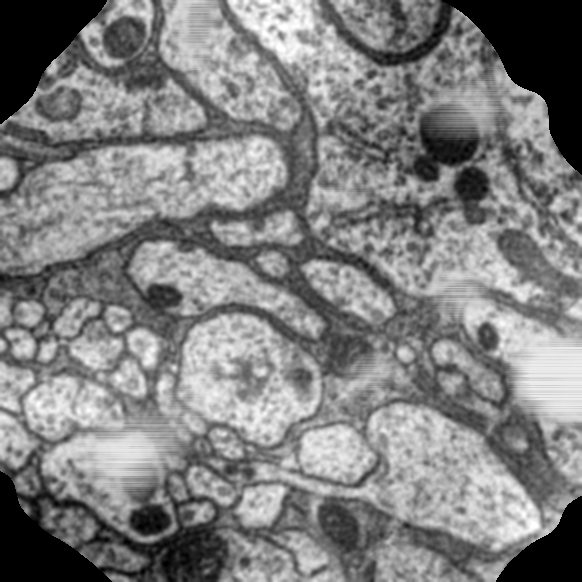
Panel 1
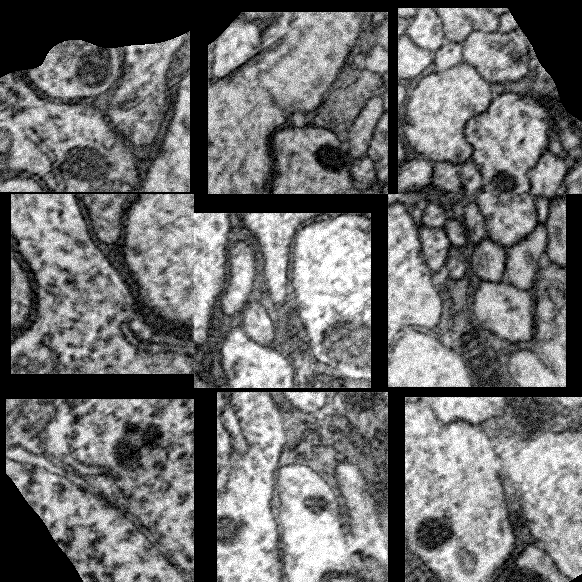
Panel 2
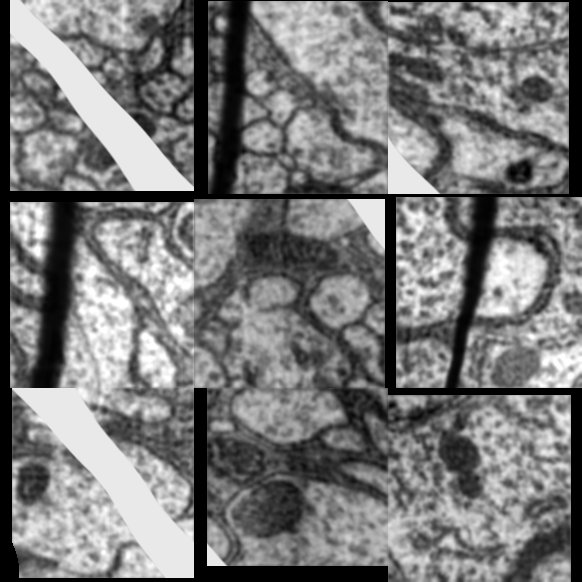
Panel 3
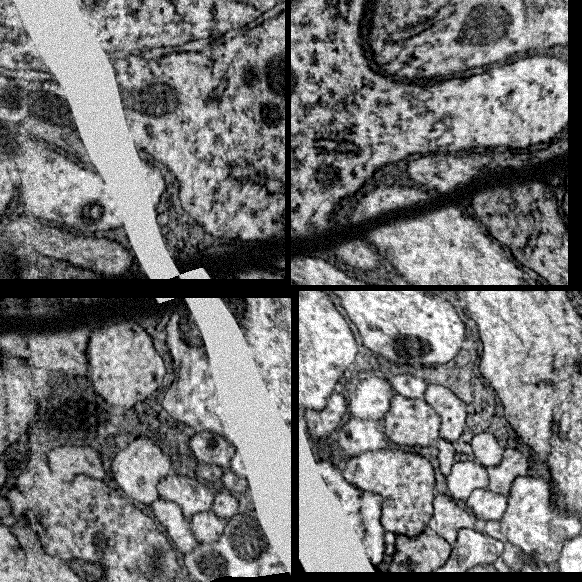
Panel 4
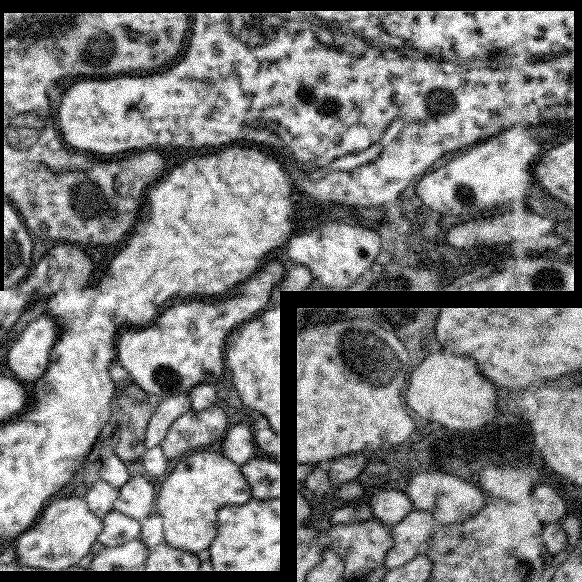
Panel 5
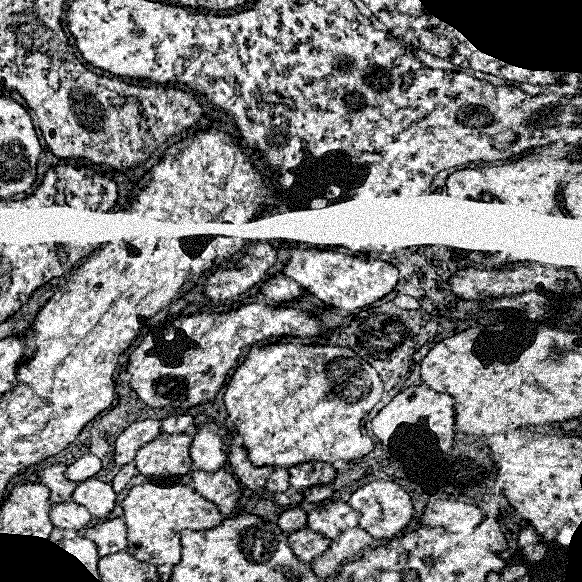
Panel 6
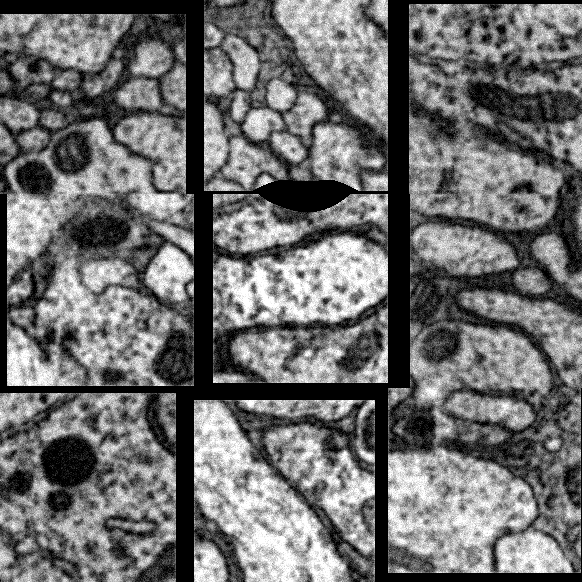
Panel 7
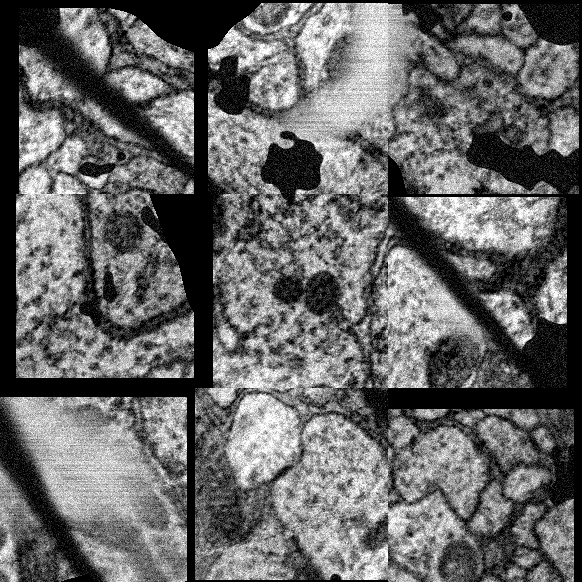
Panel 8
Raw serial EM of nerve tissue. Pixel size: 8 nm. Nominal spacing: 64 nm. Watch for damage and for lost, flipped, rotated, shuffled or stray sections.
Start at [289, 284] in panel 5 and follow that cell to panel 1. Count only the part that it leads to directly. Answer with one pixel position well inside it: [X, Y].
[274, 264]

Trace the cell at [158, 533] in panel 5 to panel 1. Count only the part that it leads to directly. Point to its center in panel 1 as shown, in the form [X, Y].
[7, 385]

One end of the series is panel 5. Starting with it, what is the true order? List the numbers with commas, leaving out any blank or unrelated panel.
5, 2, 3, 8, 6, 4, 7, 1

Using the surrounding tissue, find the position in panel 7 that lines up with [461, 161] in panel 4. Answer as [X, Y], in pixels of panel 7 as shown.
[278, 337]

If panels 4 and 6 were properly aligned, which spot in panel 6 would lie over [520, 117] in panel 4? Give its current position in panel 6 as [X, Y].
[119, 43]

